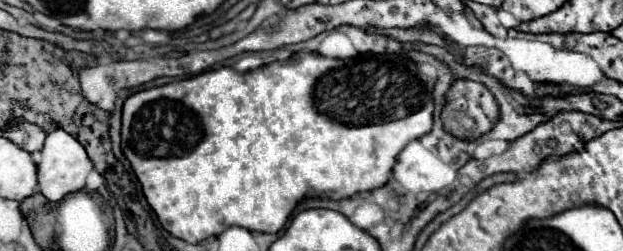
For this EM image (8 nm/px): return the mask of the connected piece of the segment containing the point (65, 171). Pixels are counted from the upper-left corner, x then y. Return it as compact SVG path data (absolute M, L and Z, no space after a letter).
M55 129L47 135L47 141L39 153L39 193L43 193L49 201L61 201L65 195L81 191L85 187L85 179L93 169L93 163L85 151L85 147L69 135L65 129Z

